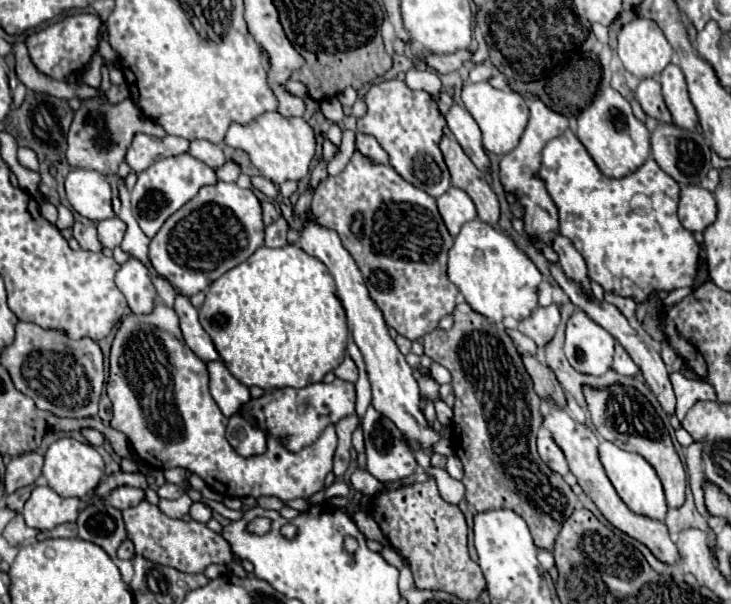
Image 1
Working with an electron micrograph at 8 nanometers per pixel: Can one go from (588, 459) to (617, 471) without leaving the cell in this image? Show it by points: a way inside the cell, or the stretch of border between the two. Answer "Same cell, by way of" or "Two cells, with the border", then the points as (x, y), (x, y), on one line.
Two cells, with the border (600, 438), (598, 446), (600, 462), (622, 502), (632, 512), (640, 516), (652, 518), (652, 520), (665, 521)

